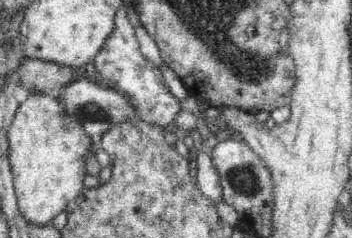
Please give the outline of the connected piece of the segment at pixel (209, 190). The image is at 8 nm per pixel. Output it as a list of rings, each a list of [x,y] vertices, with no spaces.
[[[203,143],[197,152],[197,185],[199,191],[206,199],[214,201],[215,204],[222,201],[223,190],[220,182],[219,174],[212,163],[210,149]]]

